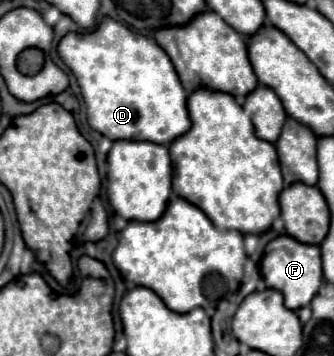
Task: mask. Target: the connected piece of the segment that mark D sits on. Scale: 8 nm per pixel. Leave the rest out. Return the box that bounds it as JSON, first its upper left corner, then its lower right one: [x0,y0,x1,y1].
[58,17,188,145]

